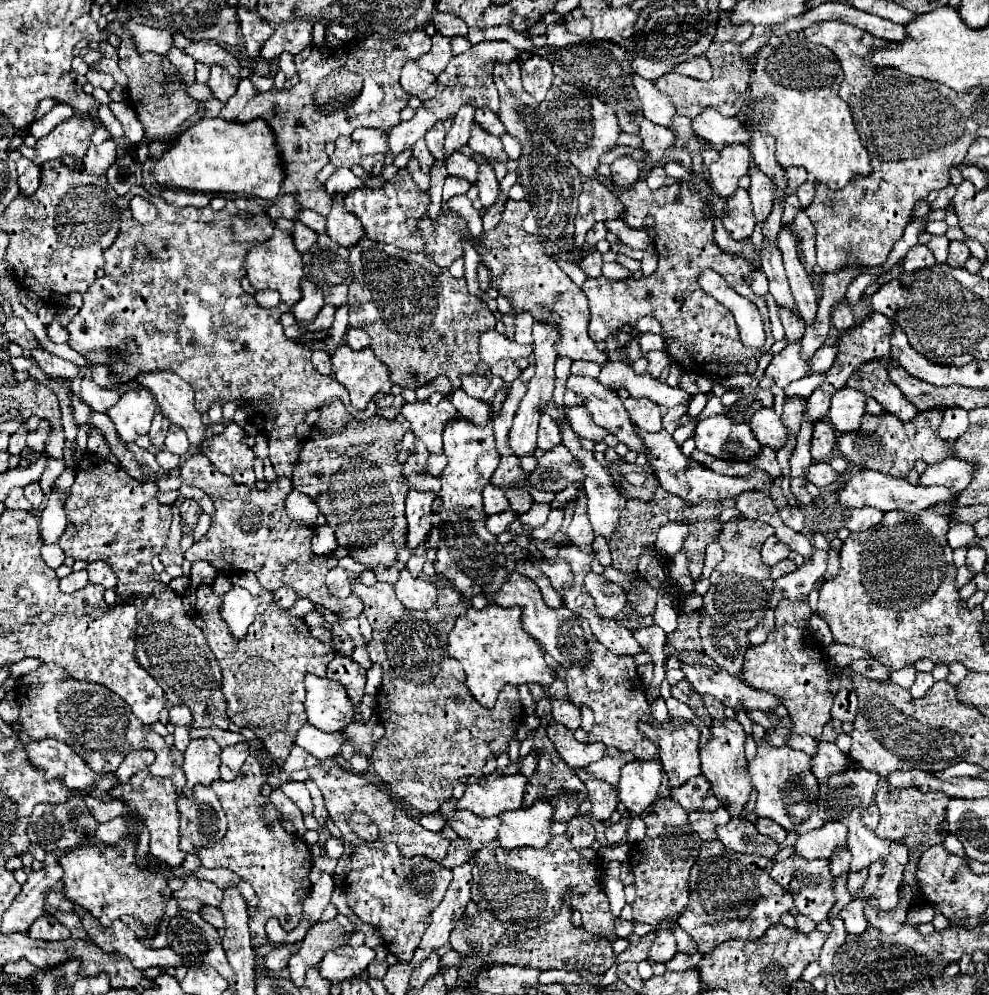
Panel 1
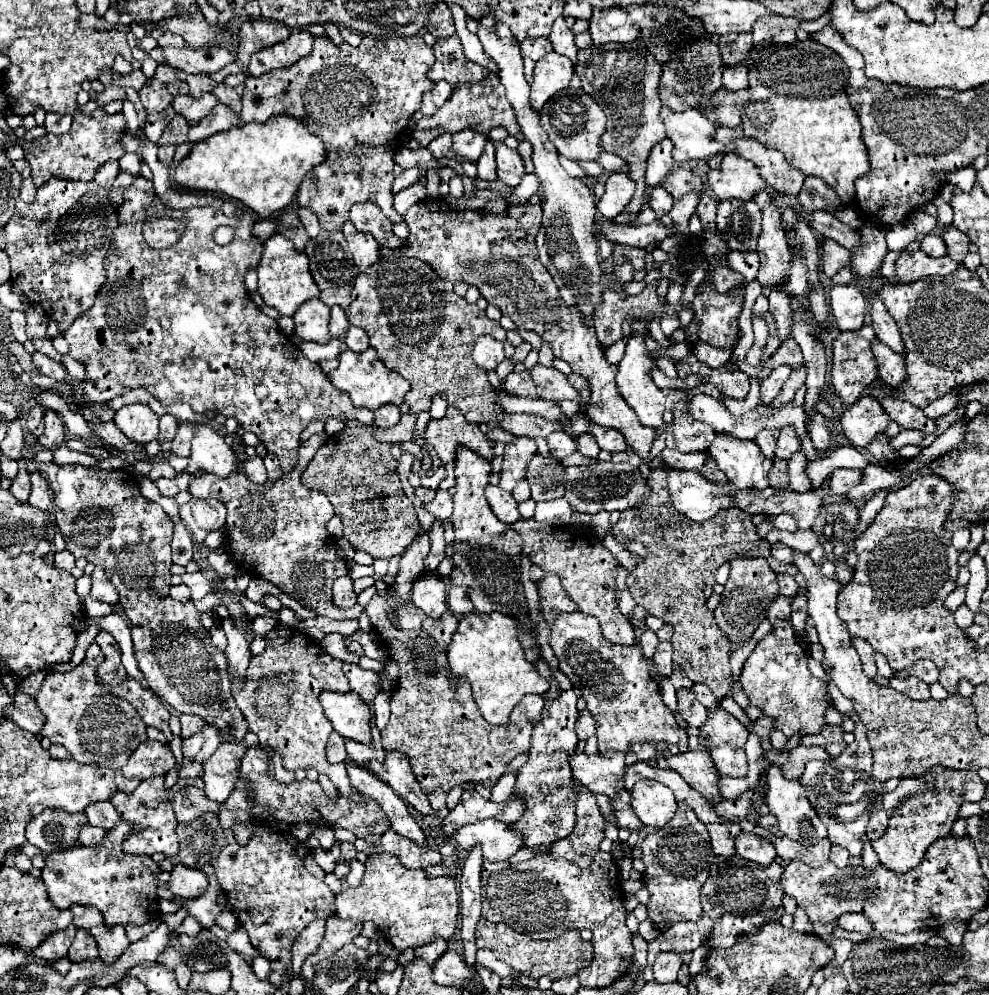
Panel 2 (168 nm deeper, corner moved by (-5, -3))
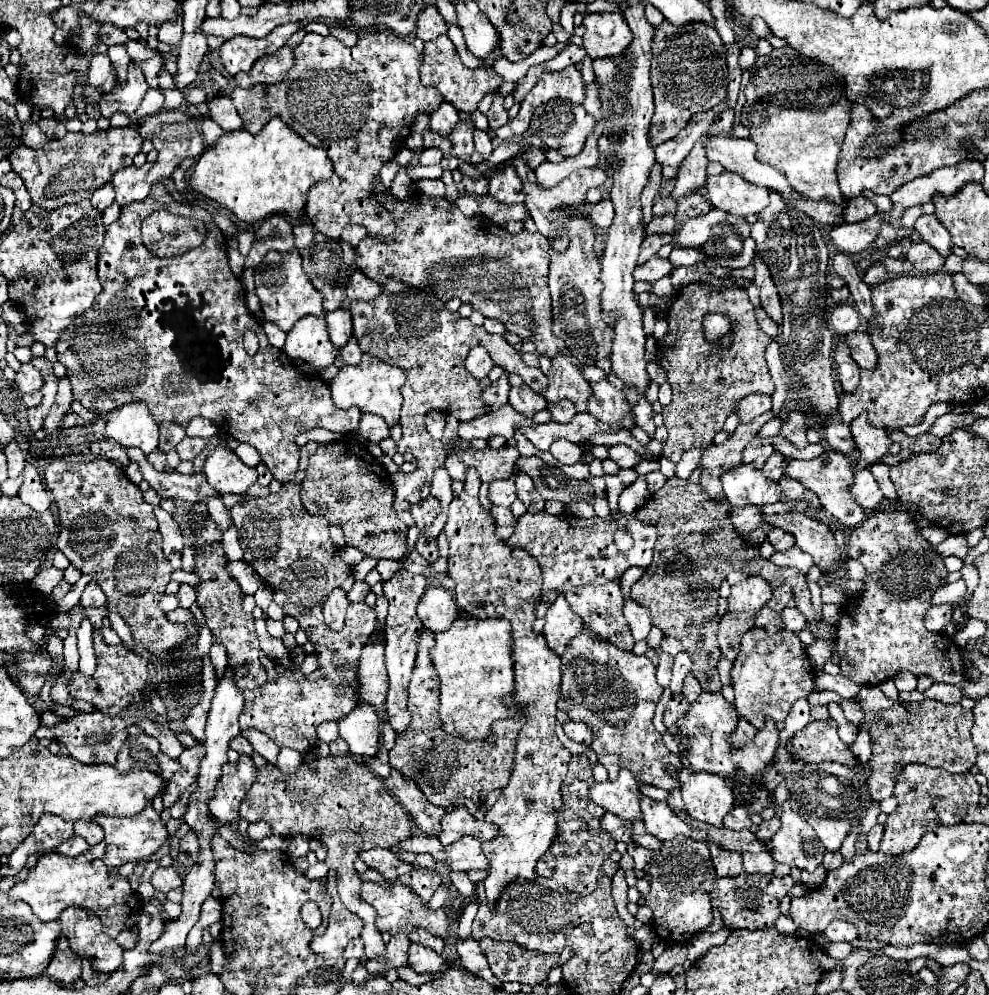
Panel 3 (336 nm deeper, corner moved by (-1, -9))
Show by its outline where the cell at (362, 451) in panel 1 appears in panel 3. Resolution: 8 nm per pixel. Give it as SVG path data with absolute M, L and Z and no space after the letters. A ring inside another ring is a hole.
M340 440L324 444L310 456L306 478L302 482L302 504L310 514L322 512L328 524L338 524L344 530L348 546L358 548L372 558L400 560L406 554L408 526L398 520L394 510L394 490L390 474L368 452L366 444L356 440Z

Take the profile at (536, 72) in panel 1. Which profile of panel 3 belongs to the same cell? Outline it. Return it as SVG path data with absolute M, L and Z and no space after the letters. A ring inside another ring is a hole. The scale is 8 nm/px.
M568 66L568 68L558 70L558 72L542 72L538 84L522 100L522 106L520 106L516 120L512 120L512 124L498 128L496 136L500 140L506 140L506 138L512 138L512 136L526 132L534 110L552 98L562 98L562 100L568 98L574 104L582 104L584 90L586 88L584 88L580 70L576 66Z

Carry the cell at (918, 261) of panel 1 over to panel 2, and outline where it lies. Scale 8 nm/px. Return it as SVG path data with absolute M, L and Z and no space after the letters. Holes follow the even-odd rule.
M922 250L908 254L902 252L902 256L896 262L896 276L900 278L900 282L912 282L916 278L926 278L932 274L952 274L954 270L958 270L960 262L954 262L952 258L944 256L944 258L928 258Z

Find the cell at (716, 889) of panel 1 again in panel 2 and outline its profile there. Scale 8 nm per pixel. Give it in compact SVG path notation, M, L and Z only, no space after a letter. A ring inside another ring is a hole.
M740 856L714 860L710 876L702 886L704 914L714 920L710 948L732 946L736 938L744 938L744 934L756 934L756 930L760 930L764 922L776 922L782 918L782 872L784 868L778 862L772 862L770 866L756 866L756 862L748 862Z

